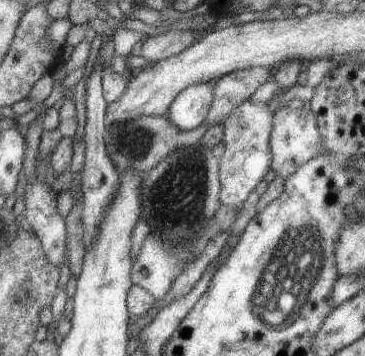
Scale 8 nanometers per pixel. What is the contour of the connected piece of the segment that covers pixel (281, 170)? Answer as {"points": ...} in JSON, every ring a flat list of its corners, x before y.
{"points":[[273,107,272,130,268,146,271,156,270,170,282,179,287,179,301,164,318,156,322,152,322,143,310,108]]}

